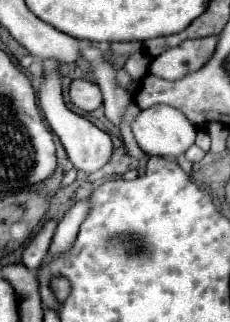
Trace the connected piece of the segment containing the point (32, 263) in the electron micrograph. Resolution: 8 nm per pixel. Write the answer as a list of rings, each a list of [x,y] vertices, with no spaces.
[[[48,219],[38,231],[38,235],[31,239],[22,256],[22,263],[26,267],[38,269],[42,265],[44,258],[48,255],[48,247],[54,237],[56,225],[58,225],[58,219]]]

